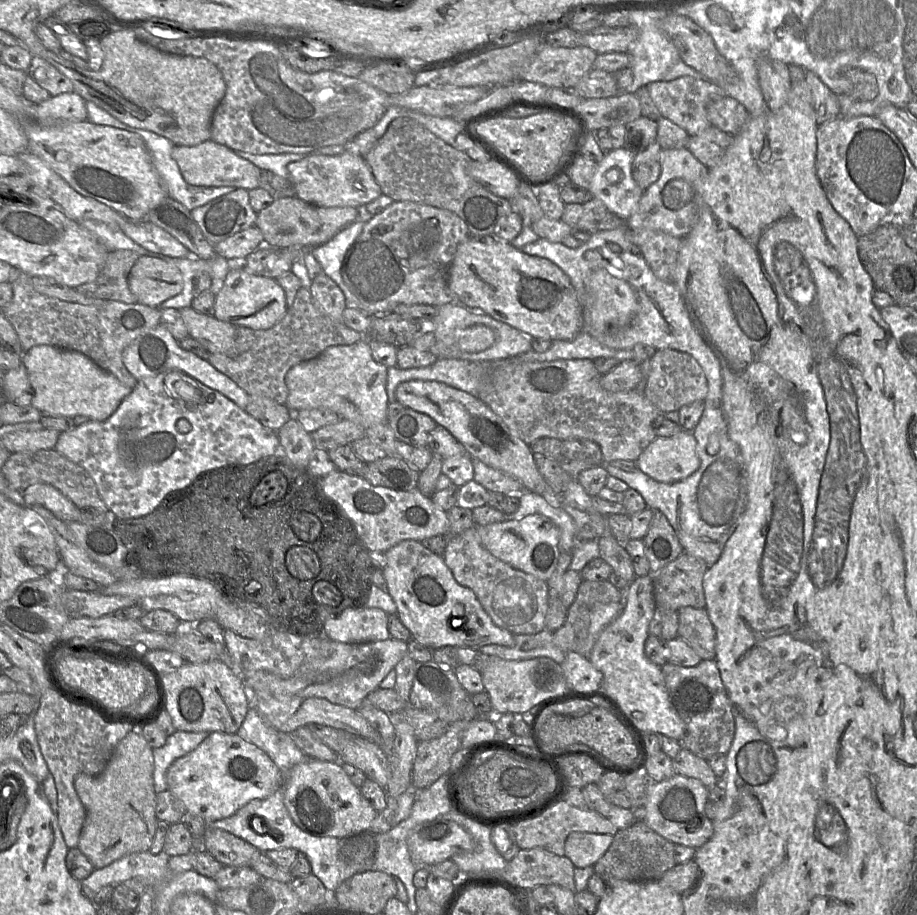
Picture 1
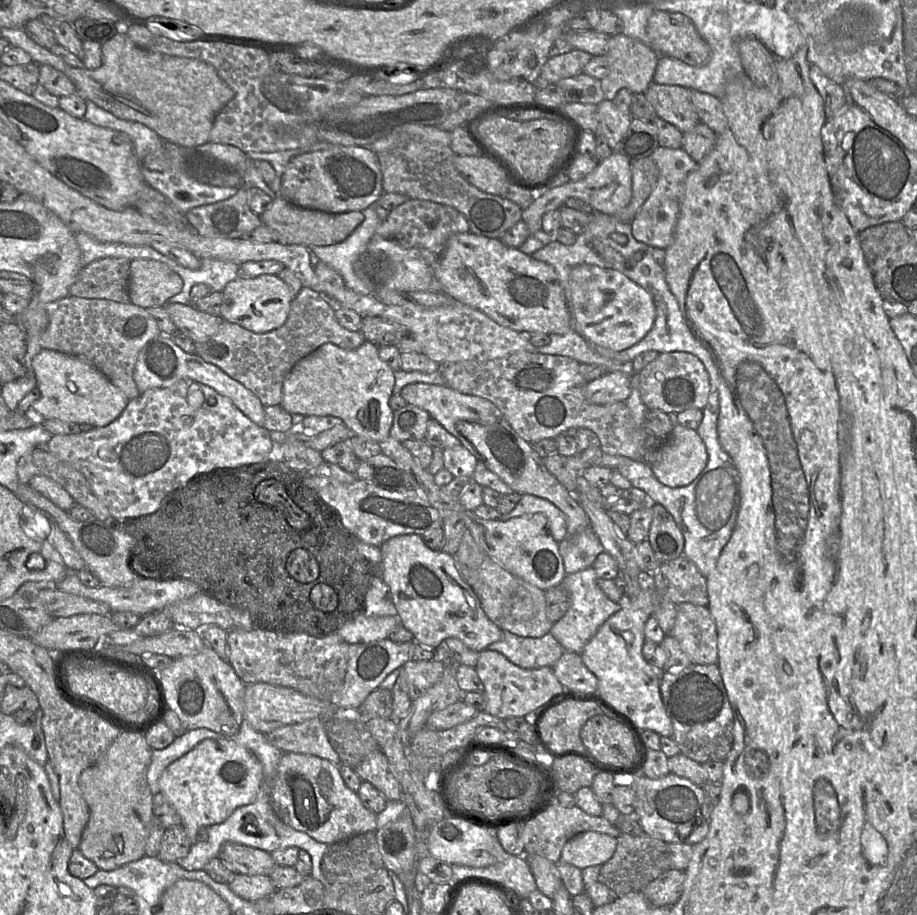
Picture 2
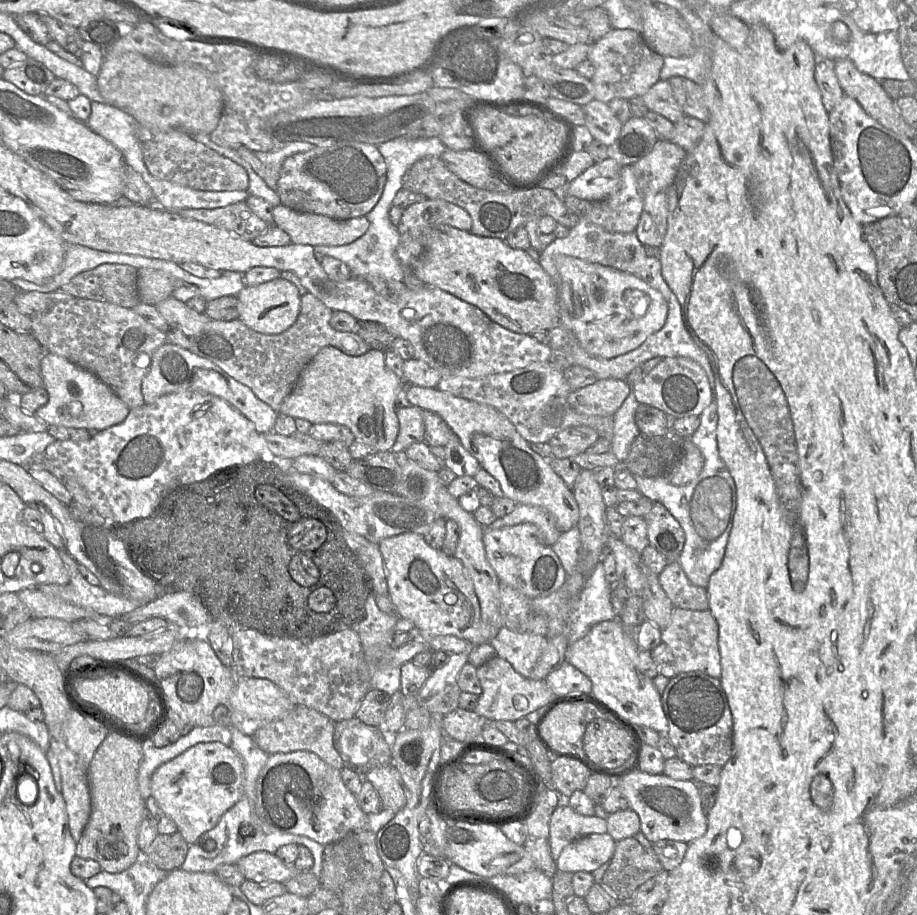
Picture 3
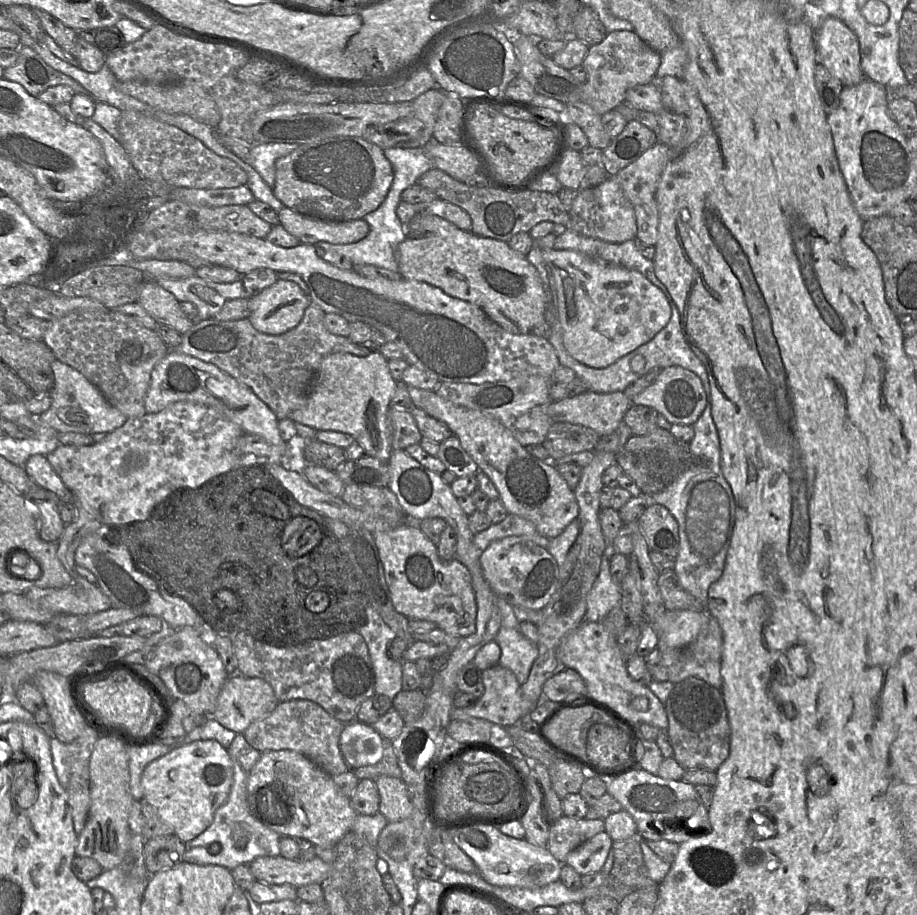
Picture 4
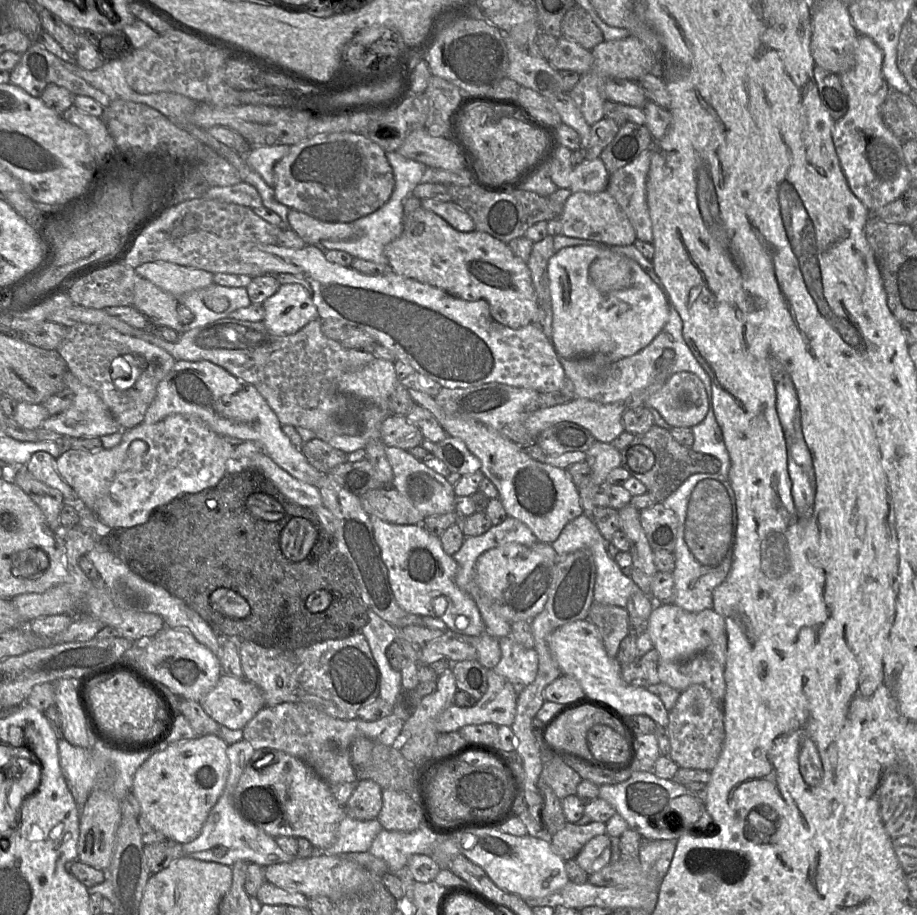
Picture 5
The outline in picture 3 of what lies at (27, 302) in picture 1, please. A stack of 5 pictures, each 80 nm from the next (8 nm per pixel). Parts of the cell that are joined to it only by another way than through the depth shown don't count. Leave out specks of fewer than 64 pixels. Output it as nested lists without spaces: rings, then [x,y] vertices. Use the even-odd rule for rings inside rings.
[[[73,297],[58,302],[39,318],[48,333],[47,351],[62,356],[96,375],[130,408],[145,405],[142,381],[153,353],[167,342],[166,335],[130,308]]]

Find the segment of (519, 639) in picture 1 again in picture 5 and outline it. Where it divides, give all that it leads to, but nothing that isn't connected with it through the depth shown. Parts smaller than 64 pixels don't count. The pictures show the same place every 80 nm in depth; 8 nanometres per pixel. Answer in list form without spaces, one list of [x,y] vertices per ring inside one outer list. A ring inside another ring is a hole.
[[[510,636],[498,639],[501,658],[493,671],[509,680],[517,695],[530,683],[538,672],[538,655],[534,648],[525,648]]]

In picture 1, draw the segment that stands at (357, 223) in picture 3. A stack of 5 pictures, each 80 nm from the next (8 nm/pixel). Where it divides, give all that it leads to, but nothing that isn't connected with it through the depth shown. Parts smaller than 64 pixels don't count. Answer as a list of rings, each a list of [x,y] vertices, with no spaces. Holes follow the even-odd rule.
[[[298,197],[276,199],[264,210],[257,213],[255,226],[263,236],[265,245],[275,248],[316,247],[330,241],[340,230],[358,217],[354,207],[317,207]]]

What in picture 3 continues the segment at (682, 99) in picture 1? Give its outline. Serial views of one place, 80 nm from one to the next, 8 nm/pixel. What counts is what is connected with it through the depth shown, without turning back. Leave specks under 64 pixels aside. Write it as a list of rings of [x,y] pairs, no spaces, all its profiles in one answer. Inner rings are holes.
[[[668,81],[656,82],[642,95],[642,99],[649,111],[667,118],[672,123],[676,123],[684,116]]]

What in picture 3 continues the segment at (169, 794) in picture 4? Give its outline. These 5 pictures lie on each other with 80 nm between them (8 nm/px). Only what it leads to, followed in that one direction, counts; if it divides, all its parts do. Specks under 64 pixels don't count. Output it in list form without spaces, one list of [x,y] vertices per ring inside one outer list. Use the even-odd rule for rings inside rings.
[[[201,742],[162,764],[152,775],[151,793],[160,808],[174,820],[188,844],[193,844],[214,828],[220,818],[243,796],[244,764],[238,753],[221,742]]]

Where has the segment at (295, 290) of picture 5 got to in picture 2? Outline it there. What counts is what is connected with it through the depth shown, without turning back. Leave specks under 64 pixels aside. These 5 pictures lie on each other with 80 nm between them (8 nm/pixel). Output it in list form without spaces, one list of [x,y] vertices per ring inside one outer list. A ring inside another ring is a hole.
[[[240,275],[225,286],[222,295],[220,317],[255,333],[270,332],[284,325],[294,299],[290,287],[277,275],[261,275],[256,278]]]

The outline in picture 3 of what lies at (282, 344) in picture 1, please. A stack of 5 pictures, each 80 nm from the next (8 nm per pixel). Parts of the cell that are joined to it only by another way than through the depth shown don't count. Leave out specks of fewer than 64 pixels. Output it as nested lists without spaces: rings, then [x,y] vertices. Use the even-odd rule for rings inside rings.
[[[307,292],[301,296],[301,309],[296,322],[280,334],[258,333],[246,326],[240,319],[231,321],[210,320],[200,333],[188,337],[190,340],[189,350],[208,359],[235,380],[248,386],[260,400],[279,412],[283,401],[295,388],[303,369],[322,348],[332,346],[349,356],[361,356],[370,349],[357,333],[340,332],[333,329],[330,325],[331,314],[330,308],[313,294]]]

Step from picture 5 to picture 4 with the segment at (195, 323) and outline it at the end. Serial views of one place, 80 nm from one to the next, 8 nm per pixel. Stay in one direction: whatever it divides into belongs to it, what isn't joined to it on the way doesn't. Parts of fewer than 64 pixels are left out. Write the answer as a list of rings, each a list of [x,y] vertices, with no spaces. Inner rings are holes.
[[[198,276],[156,278],[156,281],[180,303],[191,302],[197,307],[194,323],[214,318],[228,300],[247,298],[242,278],[233,283],[216,283]]]

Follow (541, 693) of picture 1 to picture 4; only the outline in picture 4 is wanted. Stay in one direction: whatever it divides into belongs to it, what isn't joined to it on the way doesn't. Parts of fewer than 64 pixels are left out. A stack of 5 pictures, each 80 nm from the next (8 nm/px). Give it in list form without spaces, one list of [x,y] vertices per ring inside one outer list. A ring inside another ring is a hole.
[[[496,664],[482,671],[484,693],[473,707],[453,708],[450,720],[485,719],[502,727],[516,724],[527,713],[515,674]]]

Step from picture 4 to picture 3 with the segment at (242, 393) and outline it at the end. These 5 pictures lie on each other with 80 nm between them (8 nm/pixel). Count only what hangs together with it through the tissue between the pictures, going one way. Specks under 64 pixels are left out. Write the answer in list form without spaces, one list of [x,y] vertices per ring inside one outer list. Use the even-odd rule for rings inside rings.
[[[166,342],[153,353],[150,369],[142,381],[145,404],[152,404],[164,395],[183,391],[198,391],[217,396],[253,422],[259,433],[273,432],[278,412],[260,400],[248,386],[235,380],[208,359]]]

